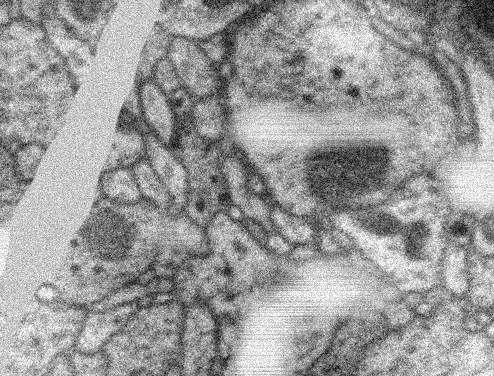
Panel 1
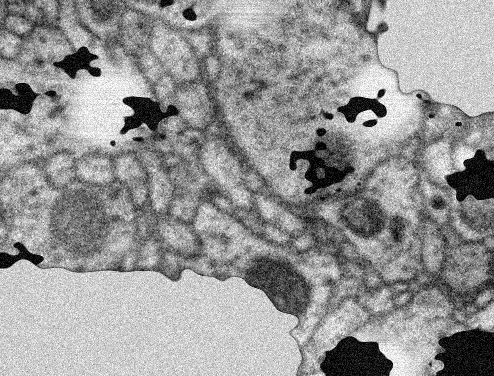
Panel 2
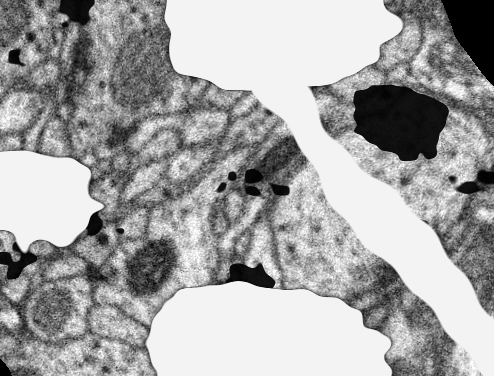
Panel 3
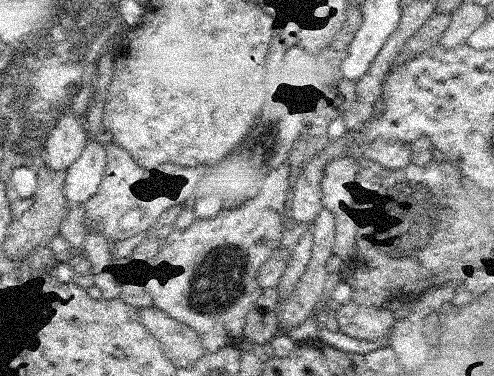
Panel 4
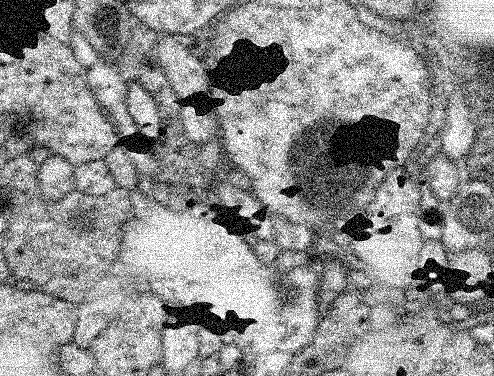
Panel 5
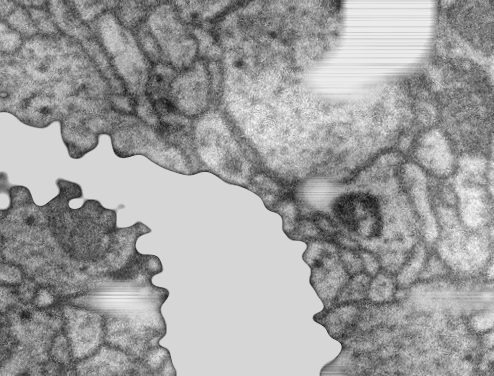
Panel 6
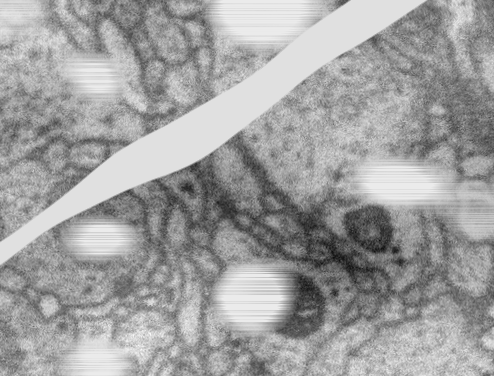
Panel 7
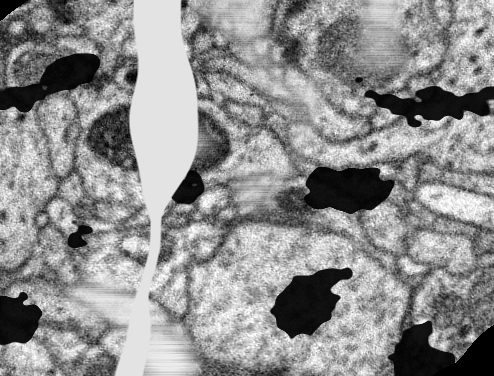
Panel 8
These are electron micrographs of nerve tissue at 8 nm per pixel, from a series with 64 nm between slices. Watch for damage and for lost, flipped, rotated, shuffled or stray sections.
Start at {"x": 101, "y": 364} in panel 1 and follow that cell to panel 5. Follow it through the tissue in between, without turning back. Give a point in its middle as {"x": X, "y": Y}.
{"x": 79, "y": 362}

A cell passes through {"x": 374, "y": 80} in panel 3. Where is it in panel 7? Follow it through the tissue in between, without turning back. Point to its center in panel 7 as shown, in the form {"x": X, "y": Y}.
{"x": 181, "y": 81}

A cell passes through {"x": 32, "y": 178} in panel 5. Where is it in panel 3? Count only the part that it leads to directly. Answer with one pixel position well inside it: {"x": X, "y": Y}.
{"x": 136, "y": 57}

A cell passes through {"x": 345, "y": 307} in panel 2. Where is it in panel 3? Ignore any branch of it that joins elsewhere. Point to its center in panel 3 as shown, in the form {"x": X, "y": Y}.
{"x": 107, "y": 321}

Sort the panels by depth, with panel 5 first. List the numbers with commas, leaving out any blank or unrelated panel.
5, 1, 2, 7, 6, 8, 4, 3

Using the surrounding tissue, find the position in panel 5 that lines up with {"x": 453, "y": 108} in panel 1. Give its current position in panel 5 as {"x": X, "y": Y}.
{"x": 426, "y": 96}

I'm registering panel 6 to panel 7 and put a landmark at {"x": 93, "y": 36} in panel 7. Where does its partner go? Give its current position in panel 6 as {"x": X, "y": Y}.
{"x": 99, "y": 45}

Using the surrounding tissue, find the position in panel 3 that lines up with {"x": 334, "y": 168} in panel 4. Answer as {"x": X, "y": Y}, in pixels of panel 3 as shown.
{"x": 214, "y": 114}

